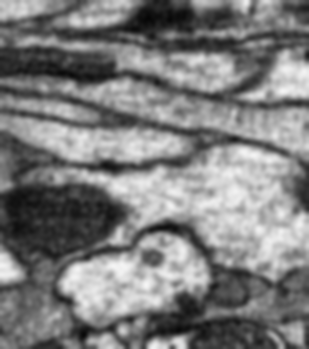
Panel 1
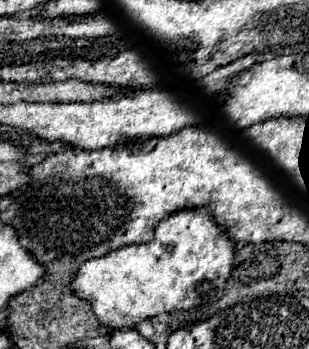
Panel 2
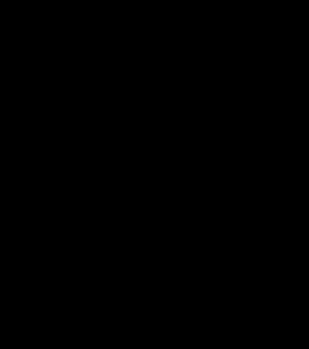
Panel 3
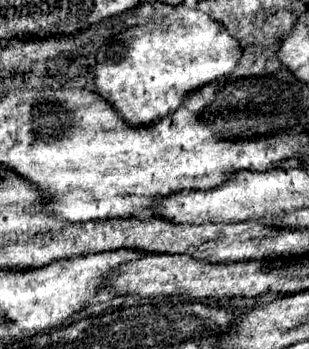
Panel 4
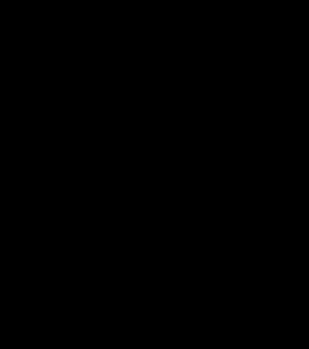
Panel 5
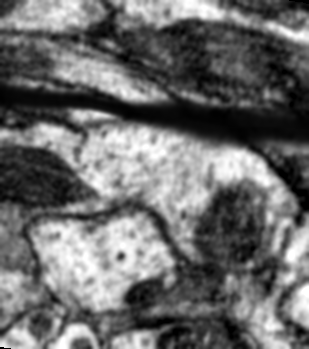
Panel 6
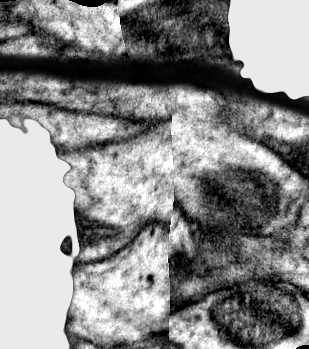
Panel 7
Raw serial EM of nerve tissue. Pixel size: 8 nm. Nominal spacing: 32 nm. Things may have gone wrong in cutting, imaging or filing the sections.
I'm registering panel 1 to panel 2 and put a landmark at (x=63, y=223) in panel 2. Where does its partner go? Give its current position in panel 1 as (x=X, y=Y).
(x=48, y=227)

